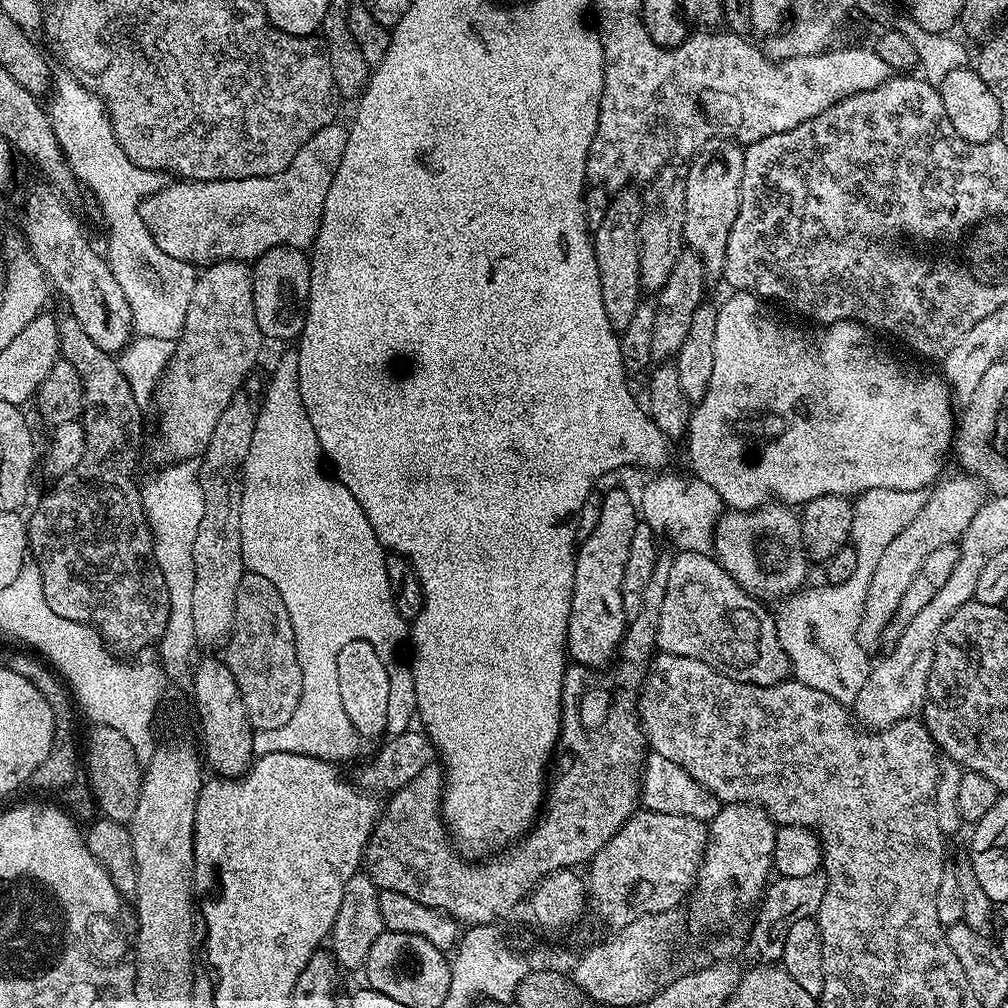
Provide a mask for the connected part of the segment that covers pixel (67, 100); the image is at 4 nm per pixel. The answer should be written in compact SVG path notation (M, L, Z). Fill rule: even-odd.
M71 75L61 77L56 89L55 84L51 89L52 101L47 101L46 115L60 149L68 158L70 170L97 198L99 215L104 216L104 224L108 227L106 259L114 274L114 282L122 286L122 294L126 294L126 302L130 304L135 335L175 341L186 322L186 306L190 306L190 294L198 272L193 265L167 256L156 245L140 217L140 202L164 187L165 177L142 166L134 166L114 138L103 102L93 92L79 87Z

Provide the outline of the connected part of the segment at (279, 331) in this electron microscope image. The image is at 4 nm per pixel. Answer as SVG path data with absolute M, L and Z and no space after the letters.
M272 248L263 252L251 265L252 293L254 294L254 314L258 318L258 330L264 335L265 341L292 340L299 337L304 329L304 314L308 310L310 294L310 274L312 266L309 257L298 248Z

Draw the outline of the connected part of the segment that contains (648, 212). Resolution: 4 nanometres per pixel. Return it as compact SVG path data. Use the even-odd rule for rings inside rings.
M673 162L662 166L654 178L647 181L642 192L644 213L638 226L638 266L640 267L640 287L645 293L659 293L661 286L670 278L674 262L685 249L684 215L686 214L686 178L687 167L683 163Z

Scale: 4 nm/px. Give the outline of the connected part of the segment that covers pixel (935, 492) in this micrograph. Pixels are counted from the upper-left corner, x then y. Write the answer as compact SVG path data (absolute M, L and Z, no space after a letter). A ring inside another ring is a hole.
M959 475L949 480L941 479L931 489L928 501L918 516L890 542L882 558L878 558L878 567L870 578L870 590L866 590L866 606L862 606L862 618L858 622L858 646L862 646L865 652L872 654L875 648L881 647L880 636L894 618L898 602L902 602L902 594L906 594L910 582L914 582L914 574L918 574L924 559L942 546L955 545L966 526L974 522L974 514L978 514L983 506L986 499L984 485L975 476Z

